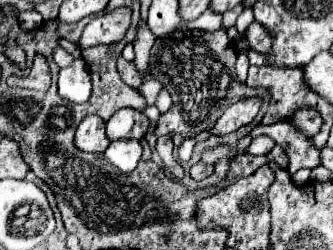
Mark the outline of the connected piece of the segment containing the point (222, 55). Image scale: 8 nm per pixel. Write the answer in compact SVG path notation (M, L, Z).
M219 28L217 32L175 30L165 38L157 38L151 50L151 72L171 94L173 106L169 112L159 116L157 128L153 128L145 136L145 140L149 142L157 140L159 136L171 136L177 148L185 138L211 130L227 106L243 98L265 96L263 90L251 90L245 84L237 84L233 80L235 60L237 54L223 28Z

